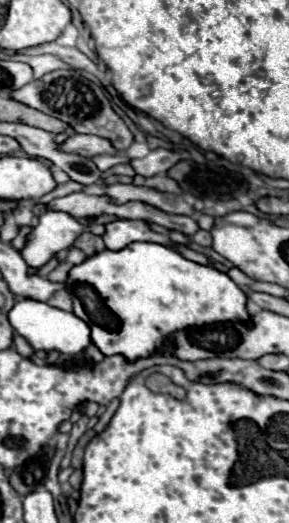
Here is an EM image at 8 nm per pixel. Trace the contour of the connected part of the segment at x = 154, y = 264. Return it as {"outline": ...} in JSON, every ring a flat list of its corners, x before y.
{"outline":[[134,242,122,250,104,248,102,252,88,256,82,264,72,266,66,288,74,300,74,314,90,326,92,342,100,348,100,352,106,356,122,354,126,360,138,360,158,352,164,346,166,336,178,328,212,322,250,322,244,290,240,290,224,272,210,266,200,266,186,260,172,248,154,242]]}

